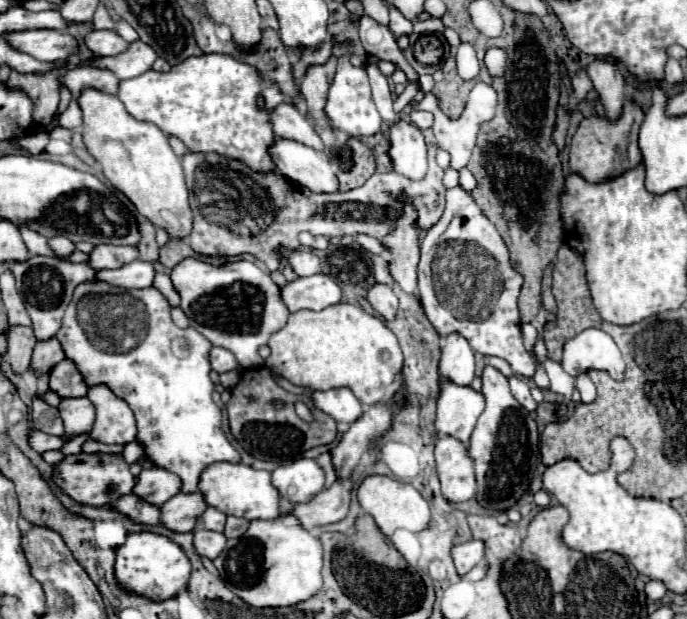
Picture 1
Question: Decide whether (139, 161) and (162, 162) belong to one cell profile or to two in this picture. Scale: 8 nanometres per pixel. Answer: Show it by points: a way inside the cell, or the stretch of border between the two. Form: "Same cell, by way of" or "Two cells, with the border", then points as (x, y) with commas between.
Same cell, by way of (150, 161)

